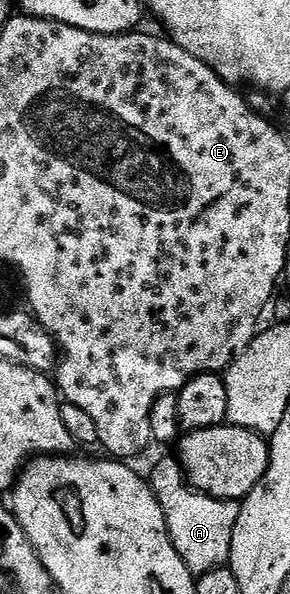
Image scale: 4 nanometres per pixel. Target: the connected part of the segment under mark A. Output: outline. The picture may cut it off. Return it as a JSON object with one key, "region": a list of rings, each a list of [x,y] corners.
{"region":[[[174,455],[163,456],[152,466],[149,483],[165,514],[173,546],[192,576],[198,578],[224,567],[231,558],[233,526],[237,526],[240,501],[218,500],[192,488]]]}

